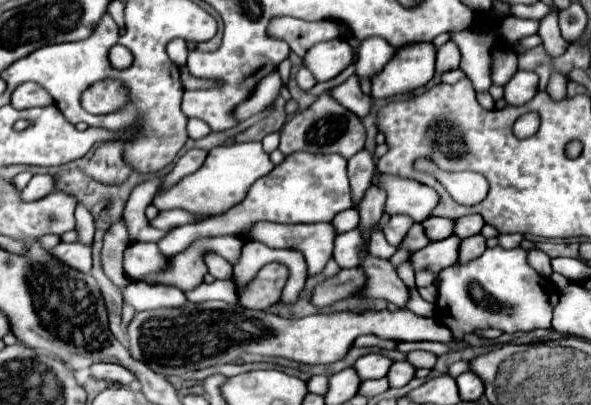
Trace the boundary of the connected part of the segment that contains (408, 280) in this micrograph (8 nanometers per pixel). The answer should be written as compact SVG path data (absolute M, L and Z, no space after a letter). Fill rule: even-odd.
M404 262L404 264L398 268L398 276L402 278L402 282L404 282L408 288L416 288L416 284L414 284L414 270L410 268L410 262Z

